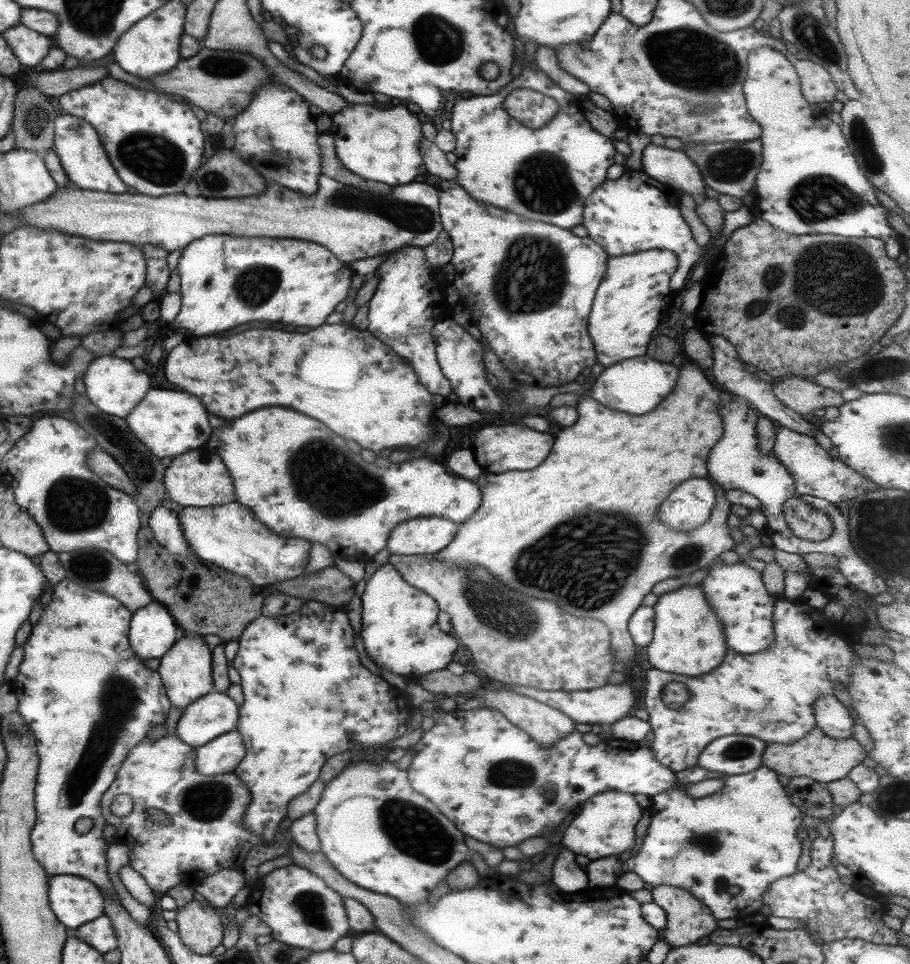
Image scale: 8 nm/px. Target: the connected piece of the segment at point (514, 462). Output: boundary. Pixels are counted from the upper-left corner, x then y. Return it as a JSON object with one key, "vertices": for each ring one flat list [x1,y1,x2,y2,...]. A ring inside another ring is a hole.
{"vertices":[[520,424,488,426,476,434,474,444,472,444,472,453,474,453,478,464,488,473,500,474,510,470,529,472,540,466,548,458,554,438,547,432,536,432,526,428,526,426,520,426]]}

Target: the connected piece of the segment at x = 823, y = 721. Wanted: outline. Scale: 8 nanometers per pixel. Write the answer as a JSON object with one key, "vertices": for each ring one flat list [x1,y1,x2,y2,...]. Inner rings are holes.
{"vertices":[[832,696,817,698,813,706,813,713,817,727,830,738,842,740,852,737,855,720,850,715,850,710,837,698,832,698]]}

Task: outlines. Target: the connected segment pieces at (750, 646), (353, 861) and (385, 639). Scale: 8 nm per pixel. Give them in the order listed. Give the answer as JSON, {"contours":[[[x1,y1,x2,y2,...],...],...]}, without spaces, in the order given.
{"contours":[[[720,558,714,561,714,564,710,564,708,568,712,568,708,576,698,584,705,592,706,600,714,606,714,610,718,612,720,620,724,622,724,628,726,628,726,638,728,638,728,646,740,654,754,654,758,650,764,650,769,647,769,644,774,638,773,629,773,610,774,604,777,602,777,598,770,596,766,590,765,584,761,572,754,570,748,566,745,562,738,561,732,565,728,565]],[[350,760,348,766,343,766,328,782,321,796,313,811,320,851,339,874,364,890,398,899,406,905,418,904,427,900,430,892,447,879,450,871,469,859,471,851,464,844,466,836,460,834,460,830,456,830,428,798,412,788,407,771,398,769,390,761,368,764]],[[390,563,383,564,368,580,361,602,363,606,361,637,367,654,370,654,369,658,381,669,417,680,422,675,444,669,462,652,458,639,438,628,436,618,439,608,434,598,415,586,410,586]]]}

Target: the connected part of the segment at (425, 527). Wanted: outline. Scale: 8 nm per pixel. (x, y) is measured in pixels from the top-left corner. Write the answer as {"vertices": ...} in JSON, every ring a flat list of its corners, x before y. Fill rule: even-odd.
{"vertices":[[418,517,401,522,389,535,386,548,397,555,433,554,444,550,460,524,444,517]]}

